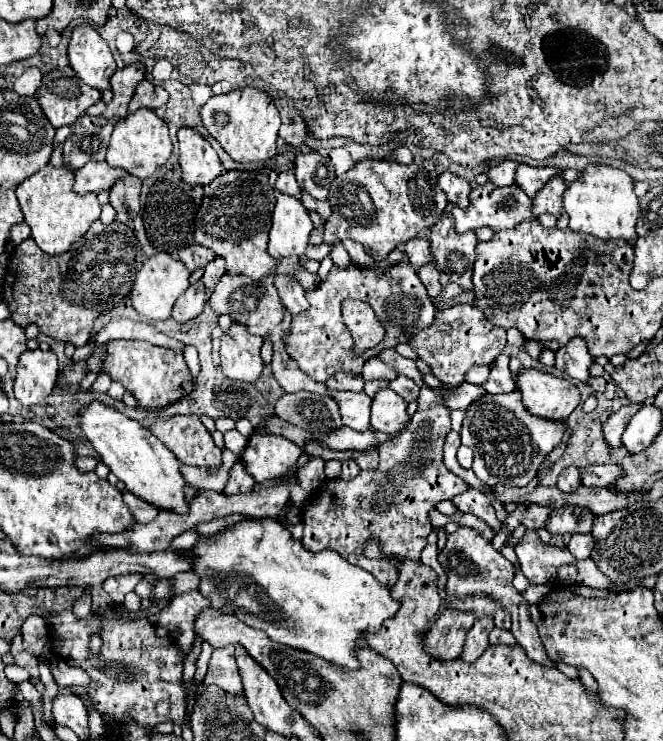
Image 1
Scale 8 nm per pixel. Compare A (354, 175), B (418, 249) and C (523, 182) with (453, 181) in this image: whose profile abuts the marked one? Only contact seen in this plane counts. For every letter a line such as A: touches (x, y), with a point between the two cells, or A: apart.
A: touches (441, 189)
B: apart
C: apart

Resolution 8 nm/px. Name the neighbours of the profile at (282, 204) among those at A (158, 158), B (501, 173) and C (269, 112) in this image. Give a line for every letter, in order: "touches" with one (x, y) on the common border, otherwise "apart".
A: apart
B: apart
C: apart

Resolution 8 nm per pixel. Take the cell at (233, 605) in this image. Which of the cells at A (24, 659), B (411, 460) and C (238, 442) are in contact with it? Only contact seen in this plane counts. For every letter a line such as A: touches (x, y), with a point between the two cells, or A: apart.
A: apart
B: touches (346, 561)
C: apart

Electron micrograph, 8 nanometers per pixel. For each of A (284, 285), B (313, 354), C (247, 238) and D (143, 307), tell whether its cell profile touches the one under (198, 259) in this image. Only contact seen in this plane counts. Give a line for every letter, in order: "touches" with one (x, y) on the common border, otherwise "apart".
A: apart
B: apart
C: touches (206, 247)
D: touches (183, 264)

